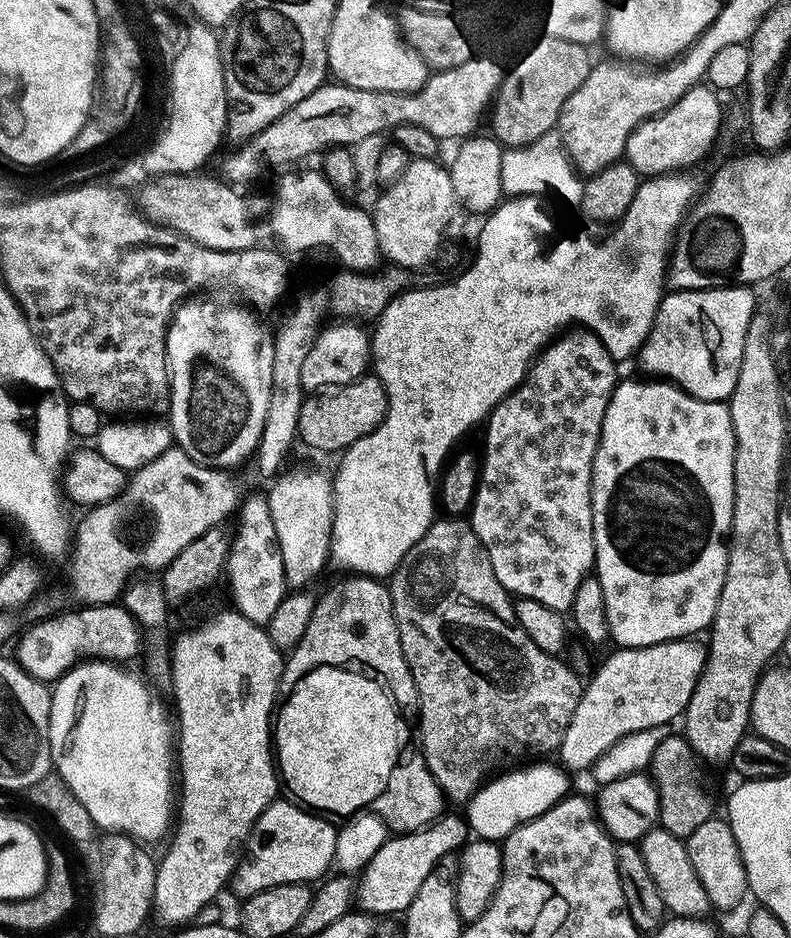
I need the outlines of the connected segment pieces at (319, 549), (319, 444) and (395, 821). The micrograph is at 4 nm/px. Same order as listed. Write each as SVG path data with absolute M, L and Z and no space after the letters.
M292 472L289 476L281 475L279 479L275 481L276 485L273 486L272 492L267 493L268 505L270 506L270 514L274 518L274 530L278 534L278 546L280 547L280 553L284 559L284 577L288 580L289 589L295 590L295 588L304 588L324 567L329 567L330 557L332 555L332 519L336 517L336 505L334 503L334 484L324 472Z
M369 374L355 384L309 395L302 406L299 439L305 440L316 452L336 451L340 454L374 432L385 421L388 410L388 392L384 384Z
M407 745L400 753L398 766L390 774L389 785L375 801L372 810L387 825L391 833L408 835L420 832L445 815L444 804L446 805L446 797L430 773L423 749L419 745Z

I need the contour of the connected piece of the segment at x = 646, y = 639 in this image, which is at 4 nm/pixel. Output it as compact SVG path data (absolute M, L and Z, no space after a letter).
M643 378L644 380L628 380L617 383L615 392L612 393L612 401L606 410L606 418L602 426L600 436L600 449L596 455L596 465L592 471L592 509L594 510L594 538L596 539L596 566L595 575L600 578L600 585L606 594L606 614L608 615L608 631L613 641L617 640L620 648L649 648L659 644L668 644L671 640L686 640L699 637L699 632L707 633L716 622L716 611L722 598L722 590L726 586L726 574L728 573L728 549L732 535L732 523L734 522L734 498L736 497L736 483L734 482L734 470L736 469L736 435L734 434L734 422L732 421L732 409L727 403L715 404L694 398L690 393L683 392L674 384L669 384L659 378Z

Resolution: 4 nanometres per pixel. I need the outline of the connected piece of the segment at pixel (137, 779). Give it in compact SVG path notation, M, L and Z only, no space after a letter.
M81 662L55 681L50 726L52 762L55 775L64 780L89 811L90 818L101 833L119 834L152 846L155 840L167 834L172 820L174 824L172 803L178 800L174 724L168 721L163 706L156 701L157 693L150 687L149 681L143 675L135 676L124 668L127 667L116 662Z

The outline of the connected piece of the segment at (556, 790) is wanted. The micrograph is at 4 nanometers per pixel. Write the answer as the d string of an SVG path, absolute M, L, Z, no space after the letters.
M532 762L527 766L517 767L520 768L517 772L505 771L485 784L466 805L469 829L481 840L503 842L510 834L514 834L514 830L537 820L565 799L570 792L569 773L555 763L554 765L548 763L552 762Z

